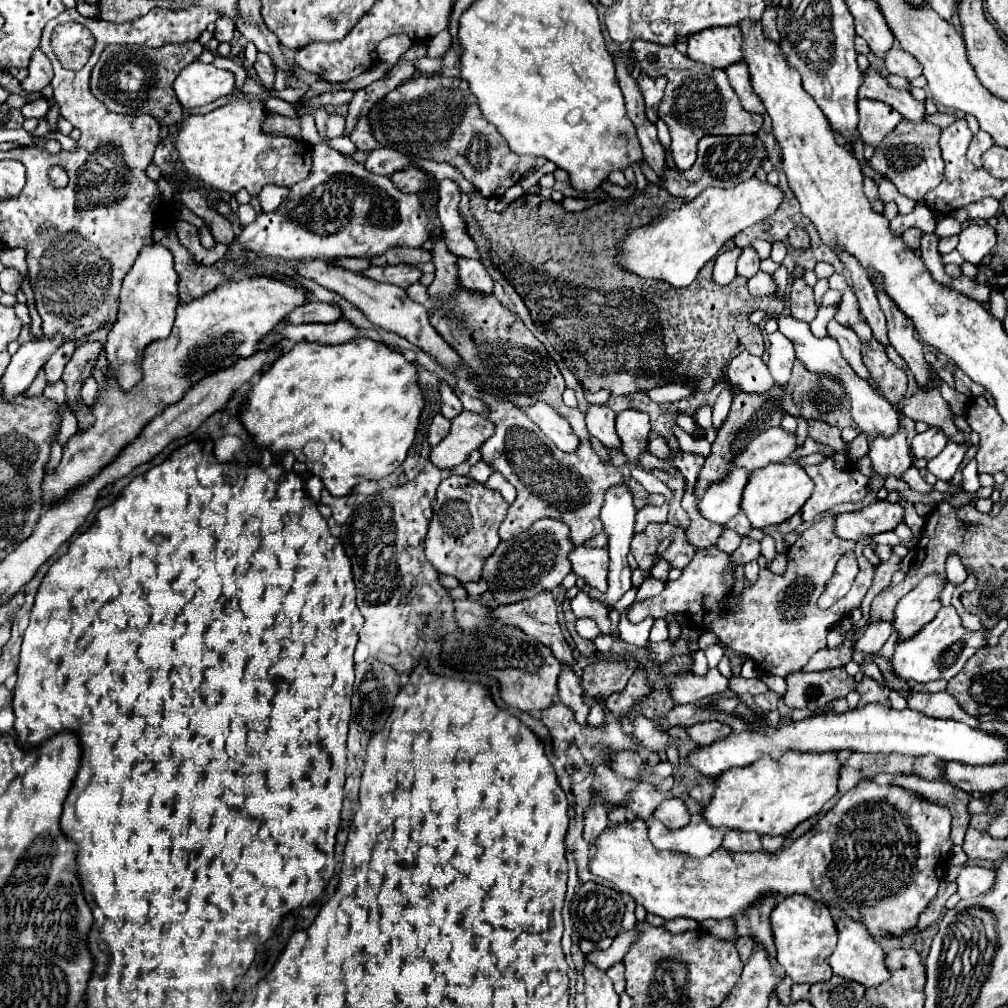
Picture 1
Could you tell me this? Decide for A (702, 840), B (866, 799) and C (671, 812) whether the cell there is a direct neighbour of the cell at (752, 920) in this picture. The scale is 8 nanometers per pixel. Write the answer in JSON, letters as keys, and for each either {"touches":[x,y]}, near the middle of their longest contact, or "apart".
{"A":"apart","B":{"touches":[755,905]},"C":"apart"}

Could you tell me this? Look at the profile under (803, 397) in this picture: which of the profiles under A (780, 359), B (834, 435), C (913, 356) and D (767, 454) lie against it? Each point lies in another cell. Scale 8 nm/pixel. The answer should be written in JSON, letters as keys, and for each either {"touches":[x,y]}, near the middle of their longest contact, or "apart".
{"A":{"touches":[789,378]},"B":{"touches":[826,422]},"C":"apart","D":{"touches":[750,442]}}

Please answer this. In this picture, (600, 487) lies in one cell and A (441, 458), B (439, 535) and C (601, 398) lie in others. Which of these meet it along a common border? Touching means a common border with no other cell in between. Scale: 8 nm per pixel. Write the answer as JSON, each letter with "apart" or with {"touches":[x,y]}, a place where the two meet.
{"A":{"touches":[494,430]},"B":{"touches":[501,522]},"C":"apart"}

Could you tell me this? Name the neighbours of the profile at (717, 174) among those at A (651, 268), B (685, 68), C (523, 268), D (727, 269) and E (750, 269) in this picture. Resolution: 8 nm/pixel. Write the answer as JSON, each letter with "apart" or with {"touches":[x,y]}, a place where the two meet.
{"A":{"touches":[720,187]},"B":{"touches":[717,135]},"C":{"touches":[673,194]},"D":"apart","E":"apart"}

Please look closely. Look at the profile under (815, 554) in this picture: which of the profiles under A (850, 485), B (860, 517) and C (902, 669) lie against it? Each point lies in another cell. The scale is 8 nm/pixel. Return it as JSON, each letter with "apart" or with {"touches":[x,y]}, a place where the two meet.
{"A":{"touches":[819,516]},"B":{"touches":[847,538]},"C":"apart"}

